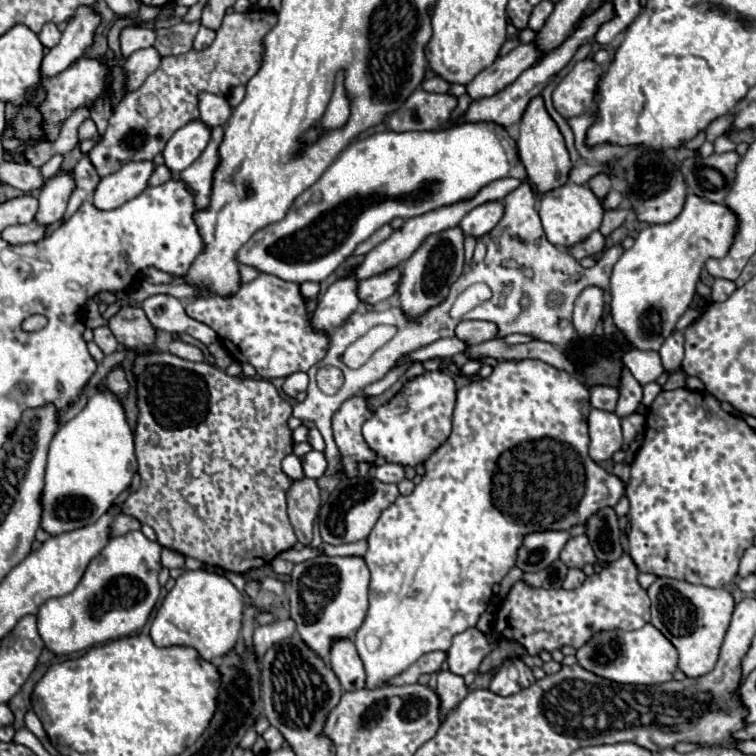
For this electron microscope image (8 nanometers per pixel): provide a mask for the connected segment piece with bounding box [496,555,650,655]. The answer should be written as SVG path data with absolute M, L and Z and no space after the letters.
M622 555L572 591L562 587L532 589L518 581L496 615L496 629L502 637L522 643L530 655L536 655L540 649L562 649L564 645L578 649L588 637L592 637L592 633L604 629L640 629L650 621L650 601L646 589L640 589L636 577L638 569L634 561L630 555Z

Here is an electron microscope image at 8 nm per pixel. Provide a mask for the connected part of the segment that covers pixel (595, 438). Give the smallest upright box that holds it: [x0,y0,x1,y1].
[588,409,622,463]

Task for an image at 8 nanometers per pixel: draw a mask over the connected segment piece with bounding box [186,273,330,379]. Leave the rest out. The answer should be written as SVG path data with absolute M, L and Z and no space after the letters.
M262 273L250 283L244 283L234 297L202 297L186 305L186 313L210 325L228 349L240 361L250 363L262 379L288 377L296 371L308 371L320 363L330 347L330 333L316 331L306 313L306 299L300 293L300 283L284 281L276 275Z

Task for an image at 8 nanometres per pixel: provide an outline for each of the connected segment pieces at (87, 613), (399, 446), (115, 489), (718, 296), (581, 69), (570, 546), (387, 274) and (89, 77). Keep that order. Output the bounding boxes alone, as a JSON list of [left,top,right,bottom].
[[36,531,162,655],[362,371,456,465],[42,393,136,535],[712,279,736,301],[552,59,602,119],[560,535,598,569],[358,267,402,303],[40,59,108,139]]

